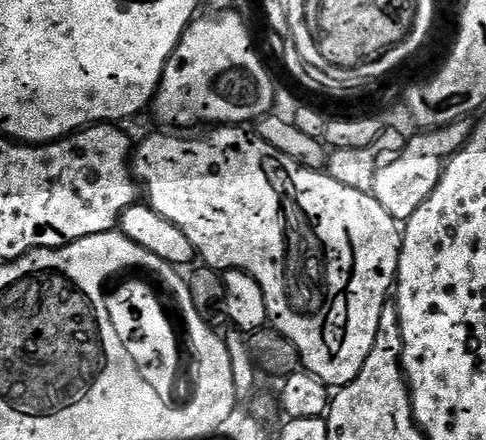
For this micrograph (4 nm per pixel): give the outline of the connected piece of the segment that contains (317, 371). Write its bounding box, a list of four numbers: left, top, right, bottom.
[132,126,403,390]

